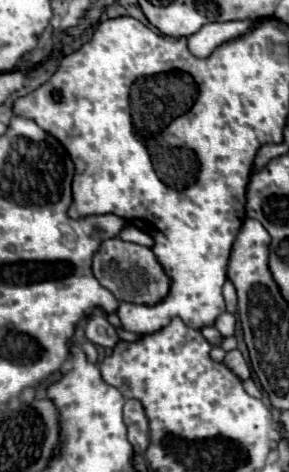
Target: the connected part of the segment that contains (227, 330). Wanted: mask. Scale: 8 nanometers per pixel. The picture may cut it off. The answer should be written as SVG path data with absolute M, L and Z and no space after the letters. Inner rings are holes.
M224 312L224 314L220 314L220 316L216 318L214 326L218 328L218 332L220 332L222 336L232 336L232 334L234 334L234 316L232 316L230 312Z

